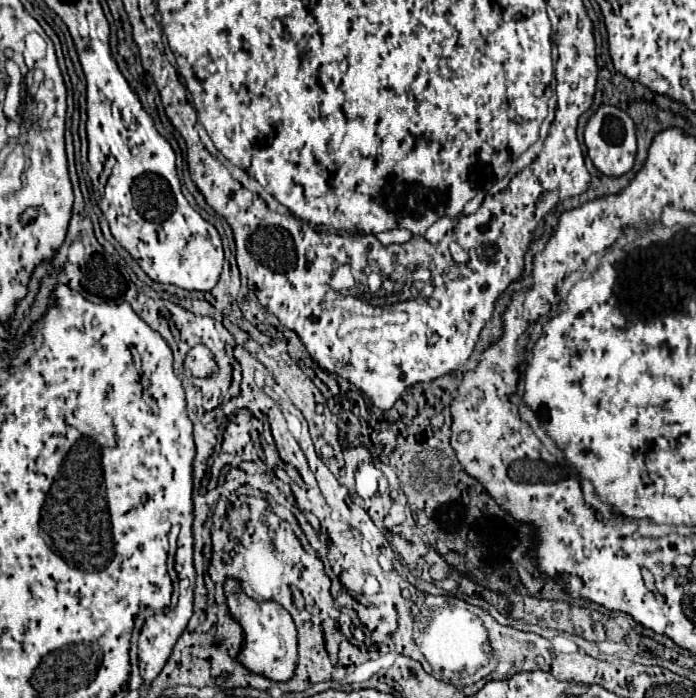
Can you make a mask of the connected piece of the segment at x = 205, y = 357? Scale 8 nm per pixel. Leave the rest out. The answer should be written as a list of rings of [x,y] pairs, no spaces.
[[[195,345],[185,359],[185,367],[195,375],[195,377],[211,377],[217,369],[213,353],[205,345]]]

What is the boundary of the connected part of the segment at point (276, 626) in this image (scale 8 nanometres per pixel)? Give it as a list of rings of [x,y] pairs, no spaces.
[[[227,589],[227,603],[235,619],[239,619],[245,631],[243,651],[239,653],[239,661],[251,671],[265,675],[271,681],[289,681],[295,673],[297,663],[297,629],[291,615],[279,605],[271,601],[255,603],[243,593],[229,593]]]

